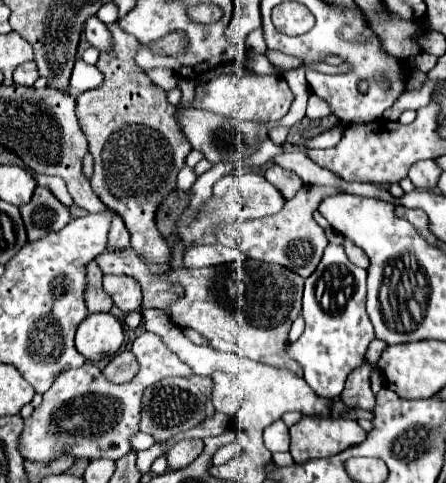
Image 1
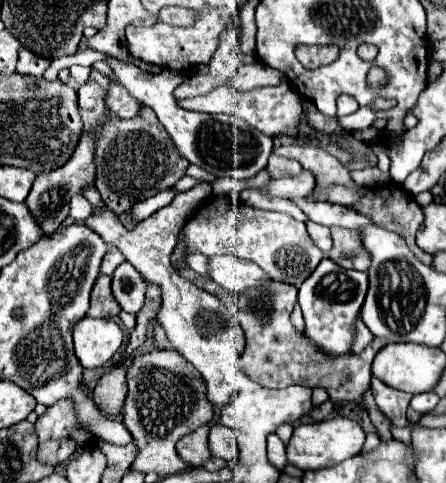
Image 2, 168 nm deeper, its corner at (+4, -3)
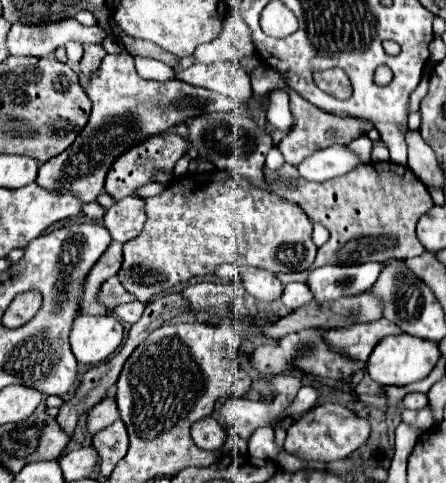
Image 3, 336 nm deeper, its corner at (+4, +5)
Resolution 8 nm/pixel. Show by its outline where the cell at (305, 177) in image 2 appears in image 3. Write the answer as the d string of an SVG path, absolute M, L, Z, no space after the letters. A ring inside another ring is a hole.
M333 144L329 148L321 148L309 158L305 158L297 170L299 176L311 182L325 182L329 178L337 178L347 174L357 166L357 158L353 152L349 152L345 146Z

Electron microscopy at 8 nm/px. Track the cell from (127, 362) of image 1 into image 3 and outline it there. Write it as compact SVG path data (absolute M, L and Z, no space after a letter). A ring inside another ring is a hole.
M113 394L105 396L99 404L95 404L89 410L89 418L87 418L87 428L91 434L99 432L101 428L105 428L107 424L113 424L119 418L119 410L117 410L117 400Z

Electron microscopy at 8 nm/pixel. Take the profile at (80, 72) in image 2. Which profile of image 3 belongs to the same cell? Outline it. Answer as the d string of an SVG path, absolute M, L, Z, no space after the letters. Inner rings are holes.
M71 42L71 44L67 44L65 48L67 48L67 58L69 58L67 64L77 70L77 66L79 66L79 62L81 62L81 58L83 58L83 46Z

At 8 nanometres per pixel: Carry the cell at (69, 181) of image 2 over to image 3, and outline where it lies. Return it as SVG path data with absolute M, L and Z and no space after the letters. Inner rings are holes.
M121 52L115 56L107 54L103 58L99 70L91 76L87 96L93 102L87 126L65 152L41 164L35 180L41 188L47 188L49 192L71 192L81 202L93 202L99 196L105 182L105 174L113 164L115 156L119 156L119 152L127 150L131 144L137 144L147 136L161 134L171 126L181 124L185 118L235 108L235 104L229 98L219 96L211 90L183 84L175 78L167 82L141 78L135 72L133 56L129 52Z

